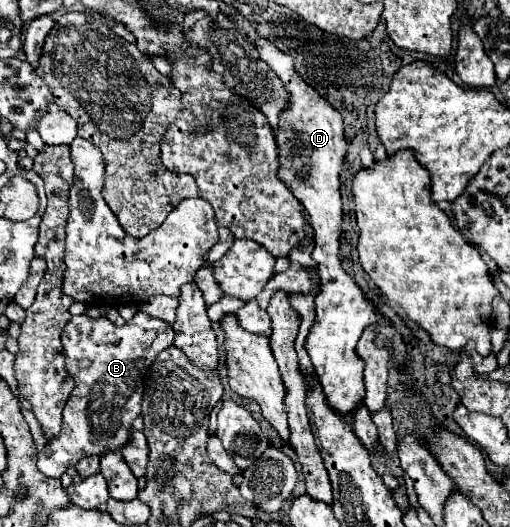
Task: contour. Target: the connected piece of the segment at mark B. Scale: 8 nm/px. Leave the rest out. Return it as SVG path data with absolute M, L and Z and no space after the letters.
M137 312L129 322L121 328L111 324L105 316L89 318L89 316L73 316L61 334L63 340L63 356L67 364L67 372L75 378L75 388L65 402L63 408L63 424L57 438L47 442L37 458L37 468L51 478L61 478L61 474L77 464L85 456L103 456L107 452L121 450L131 438L131 424L141 414L141 398L143 398L143 380L151 362L173 344L173 328L171 324L157 320L145 312Z

